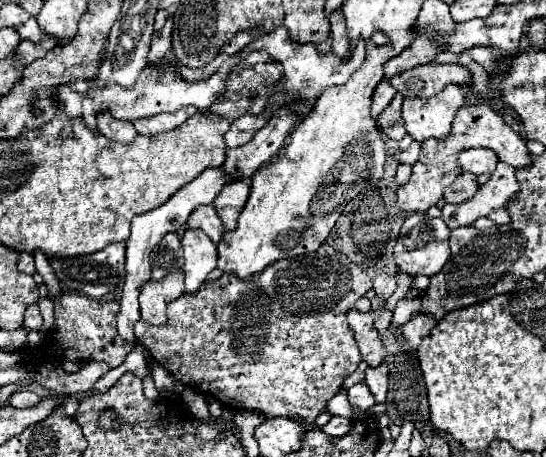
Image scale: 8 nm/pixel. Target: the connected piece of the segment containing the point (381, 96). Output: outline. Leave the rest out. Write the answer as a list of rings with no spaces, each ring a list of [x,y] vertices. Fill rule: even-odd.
[[[383,80],[383,82],[375,88],[373,100],[371,100],[371,114],[373,114],[373,118],[377,118],[377,116],[383,112],[383,108],[393,100],[395,92],[397,92],[397,90],[391,88],[391,84],[389,84],[387,80]]]

